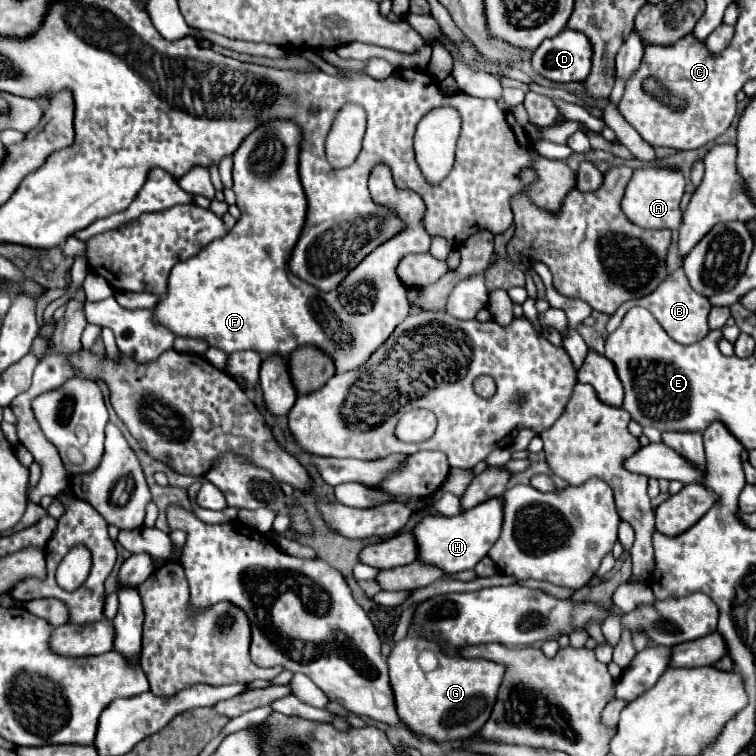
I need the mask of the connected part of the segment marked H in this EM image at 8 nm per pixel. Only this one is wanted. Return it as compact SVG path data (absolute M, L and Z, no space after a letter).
M503 497L487 499L485 503L479 503L475 509L467 509L455 517L425 515L423 521L413 529L419 543L419 559L427 559L427 563L439 563L445 575L473 569L499 539L501 525L503 525Z

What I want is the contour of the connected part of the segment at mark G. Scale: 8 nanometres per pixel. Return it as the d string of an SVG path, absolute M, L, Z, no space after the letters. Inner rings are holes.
M405 637L397 641L391 649L387 663L401 721L413 733L425 735L437 743L445 743L451 739L467 739L475 735L487 723L491 709L497 701L499 685L505 675L505 665L501 663L447 655L441 651L437 641L425 637ZM423 649L431 649L435 651L435 655L425 651L421 653Z

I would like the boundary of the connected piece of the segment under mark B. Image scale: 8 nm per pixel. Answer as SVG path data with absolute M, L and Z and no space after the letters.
M675 269L673 273L669 273L669 275L665 277L665 281L663 281L651 295L647 295L647 297L643 297L643 299L633 299L633 301L623 303L623 307L619 307L619 311L615 311L615 313L611 315L611 319L609 319L609 323L607 323L607 331L613 333L613 331L621 325L625 313L627 313L631 307L635 307L635 305L645 307L647 311L651 311L651 315L659 321L659 325L665 329L665 333L667 333L673 341L677 341L677 343L681 343L681 345L693 345L693 343L701 341L701 339L709 333L707 315L709 315L709 311L711 311L711 303L709 303L707 297L697 295L695 291L691 291L691 285L687 283L687 277L685 277L683 269Z

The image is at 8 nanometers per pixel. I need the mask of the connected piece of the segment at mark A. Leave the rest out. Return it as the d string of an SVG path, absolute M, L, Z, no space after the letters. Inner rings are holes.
M637 169L627 185L625 197L621 201L621 209L635 223L637 227L645 229L671 229L675 231L675 225L681 223L681 197L685 191L685 181L679 171L673 169Z

